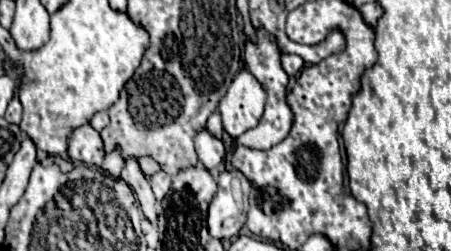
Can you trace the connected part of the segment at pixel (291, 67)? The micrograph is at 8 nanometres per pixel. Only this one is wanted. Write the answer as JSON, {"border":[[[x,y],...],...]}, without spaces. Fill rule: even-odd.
{"border":[[[284,54],[282,56],[282,68],[288,76],[296,76],[302,70],[302,66],[304,66],[304,60],[300,56],[296,56],[296,54]]]}

